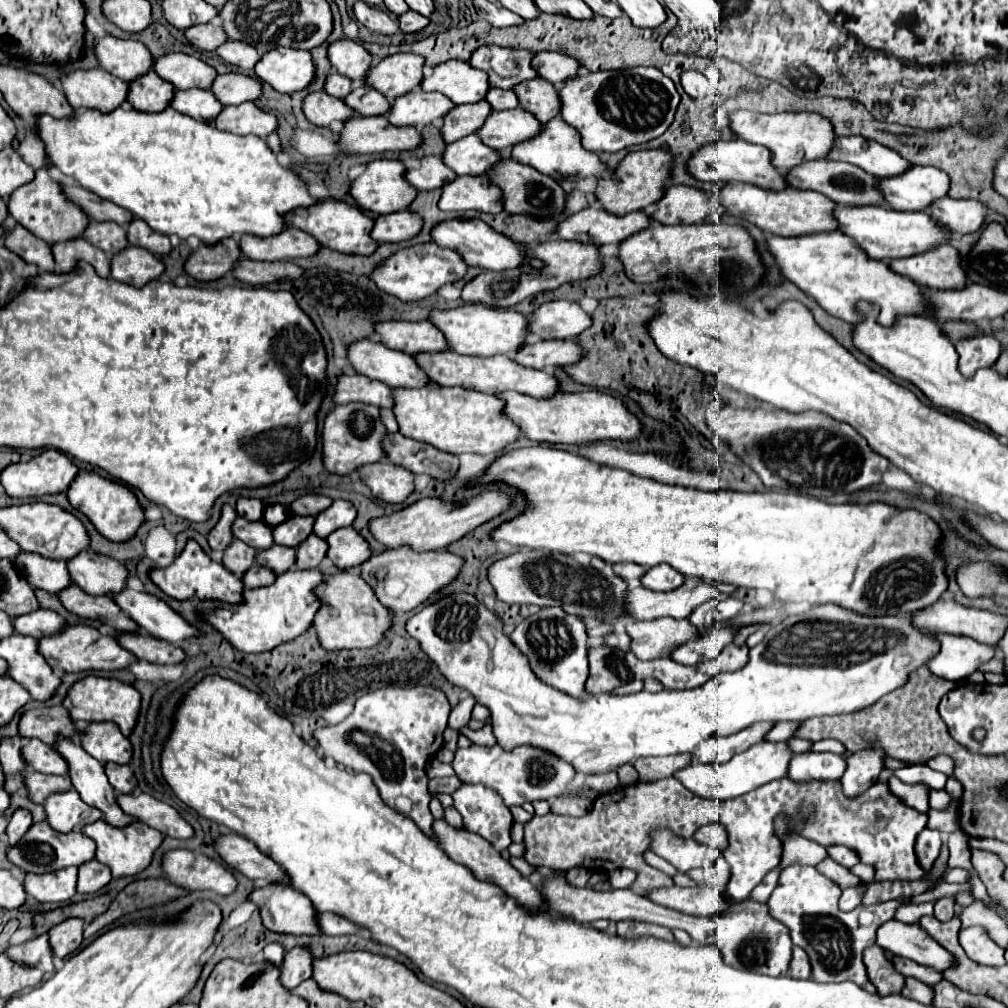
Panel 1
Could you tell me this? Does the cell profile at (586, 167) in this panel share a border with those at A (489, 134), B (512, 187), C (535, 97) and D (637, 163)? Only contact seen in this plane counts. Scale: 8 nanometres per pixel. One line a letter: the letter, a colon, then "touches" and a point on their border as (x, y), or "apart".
A: touches (527, 138)
B: touches (532, 166)
C: touches (550, 119)
D: touches (604, 175)

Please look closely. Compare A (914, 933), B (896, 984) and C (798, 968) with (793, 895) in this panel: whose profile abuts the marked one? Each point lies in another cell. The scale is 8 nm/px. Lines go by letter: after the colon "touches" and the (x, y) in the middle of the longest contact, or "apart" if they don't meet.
A: touches (880, 924)
B: touches (865, 967)
C: touches (808, 957)

